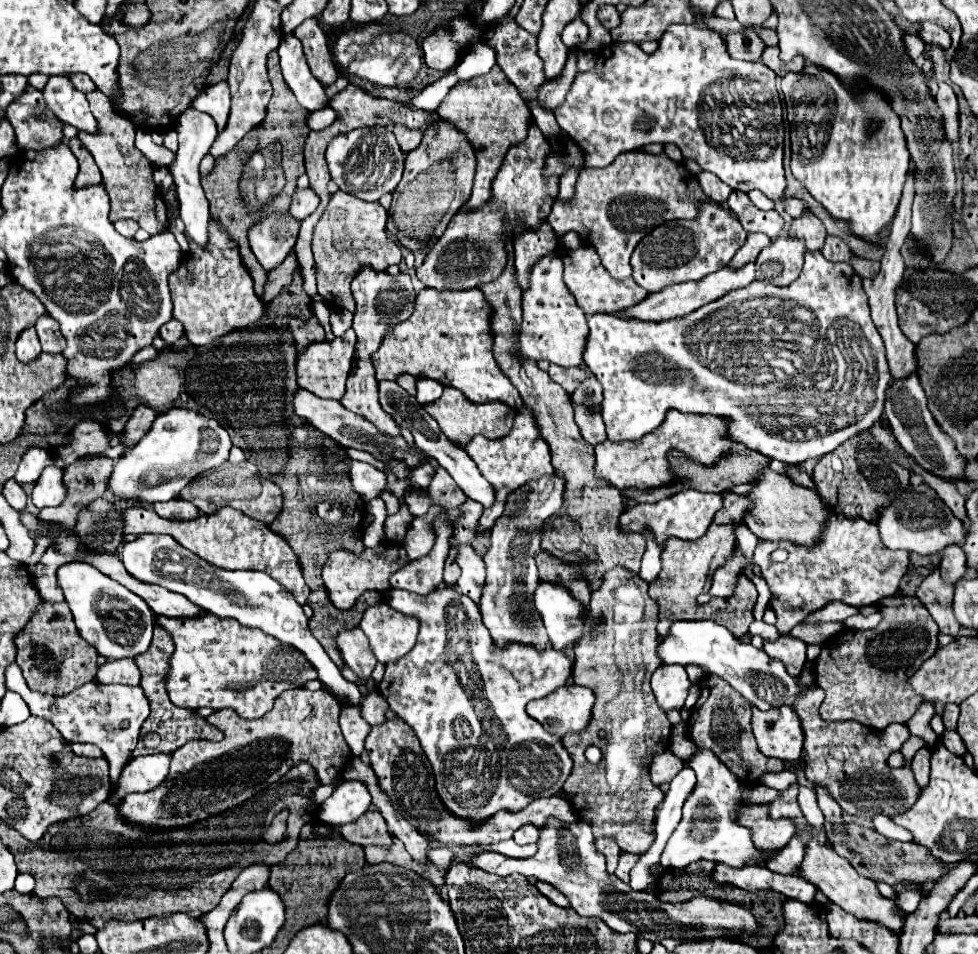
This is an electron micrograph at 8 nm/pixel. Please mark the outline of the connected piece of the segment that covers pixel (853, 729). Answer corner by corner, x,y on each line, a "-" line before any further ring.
820,687
810,689
804,697
794,701
794,711
804,725
804,761
806,777
814,785
824,785
840,803
842,811
852,815
872,817
874,813
894,815
912,807
920,787
914,781
910,769
890,769
886,765
888,755
894,749
900,749
902,743
910,737
906,725
892,723
884,731
874,731
858,721
822,721
818,707
822,703
824,691

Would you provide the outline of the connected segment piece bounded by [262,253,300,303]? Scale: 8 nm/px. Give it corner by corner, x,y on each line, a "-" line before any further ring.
290,253
288,259
278,267
274,269
274,273
268,273
268,285
266,285
266,291
262,295
262,301
272,301
284,287
288,287
294,279
294,271
300,267
298,259
296,259
296,253

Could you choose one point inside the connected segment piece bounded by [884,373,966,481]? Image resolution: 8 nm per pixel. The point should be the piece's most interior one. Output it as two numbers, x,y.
906,408

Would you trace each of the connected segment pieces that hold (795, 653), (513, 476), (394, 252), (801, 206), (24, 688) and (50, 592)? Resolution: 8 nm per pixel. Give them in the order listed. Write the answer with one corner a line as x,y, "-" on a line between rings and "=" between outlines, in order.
782,637
776,643
764,643
764,651
772,659
780,659
792,677
798,677
806,663
806,643
788,643
788,637
=
520,407
516,411
514,427
506,437
488,439
484,435
476,435
468,445
464,445
464,449
468,451
468,455
478,465
482,477
494,487
494,503
492,503
492,507
484,509
484,513
478,521
480,523
478,531
486,531
494,525
494,521
502,515
502,507
504,507
506,495
510,491
514,491
516,487
520,487
522,483
526,483
530,479
538,479
538,475
554,471
552,463
550,463
550,449
546,447
546,441
542,439
540,431
538,431
538,423
536,423
536,419
528,407
=
341,190
332,195
332,201
314,227
312,237
312,253
318,267
318,295
330,309
348,309
350,313
356,311
350,283
360,269
372,267
376,271
384,271
388,265
400,263
400,249
392,239
388,239
384,225
386,209
378,201
368,203
=
784,199
784,207
792,217
800,217
802,213
808,213
808,203
802,199
=
12,663
10,669
6,669
6,685
10,691
16,691
22,695
26,701
30,713
50,721
66,741
70,743
94,743
104,751
104,757
110,763
110,777
118,779
120,769
130,761
130,753
134,751
138,743
138,733
142,723
146,721
150,709
148,709
148,699
142,693
142,687
126,687
126,685
102,685
98,681
90,681
76,691
62,695
62,697
52,697
46,693
36,693
32,691
24,677
22,671
16,663
=
48,547
44,551
40,563
34,565
34,581
36,581
38,593
44,601
48,601
52,605
62,601
62,589
56,583
56,569
68,561
74,561
74,559
66,559
64,555
58,555
52,547

